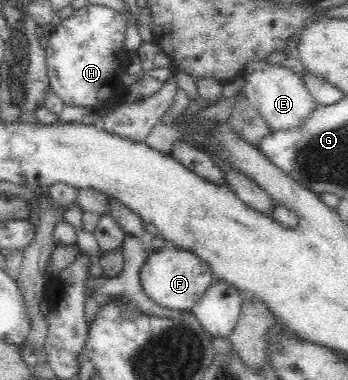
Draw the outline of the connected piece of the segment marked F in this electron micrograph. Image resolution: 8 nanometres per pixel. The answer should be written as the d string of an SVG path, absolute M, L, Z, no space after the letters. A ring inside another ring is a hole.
M166 242L158 251L152 250L141 267L140 279L147 297L157 304L173 310L190 310L203 296L205 290L215 282L209 265L195 254Z

